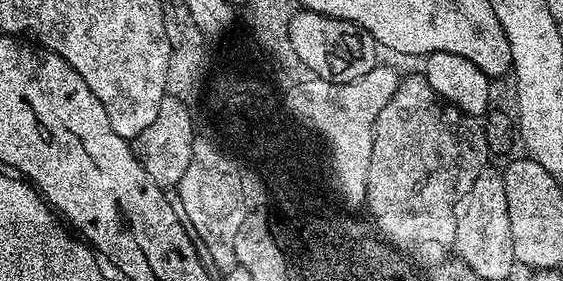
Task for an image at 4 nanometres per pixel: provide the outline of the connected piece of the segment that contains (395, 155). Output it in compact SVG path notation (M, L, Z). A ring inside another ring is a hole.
M416 72L410 74L409 77L407 75L401 76L400 86L394 91L390 103L386 103L386 107L382 107L372 134L374 135L374 143L370 151L368 174L366 175L366 195L368 196L366 210L368 209L369 215L372 216L370 221L374 226L375 232L396 251L408 250L408 253L412 254L413 257L419 258L419 261L422 262L435 263L441 261L449 247L449 242L452 241L452 209L456 205L456 198L460 197L460 194L464 193L465 189L468 189L468 186L472 184L472 179L476 175L477 169L480 169L481 162L489 153L483 124L477 118L471 117L469 113L464 113L461 109L455 109L453 105L442 100L434 91L434 87L430 87L428 80L419 72Z

